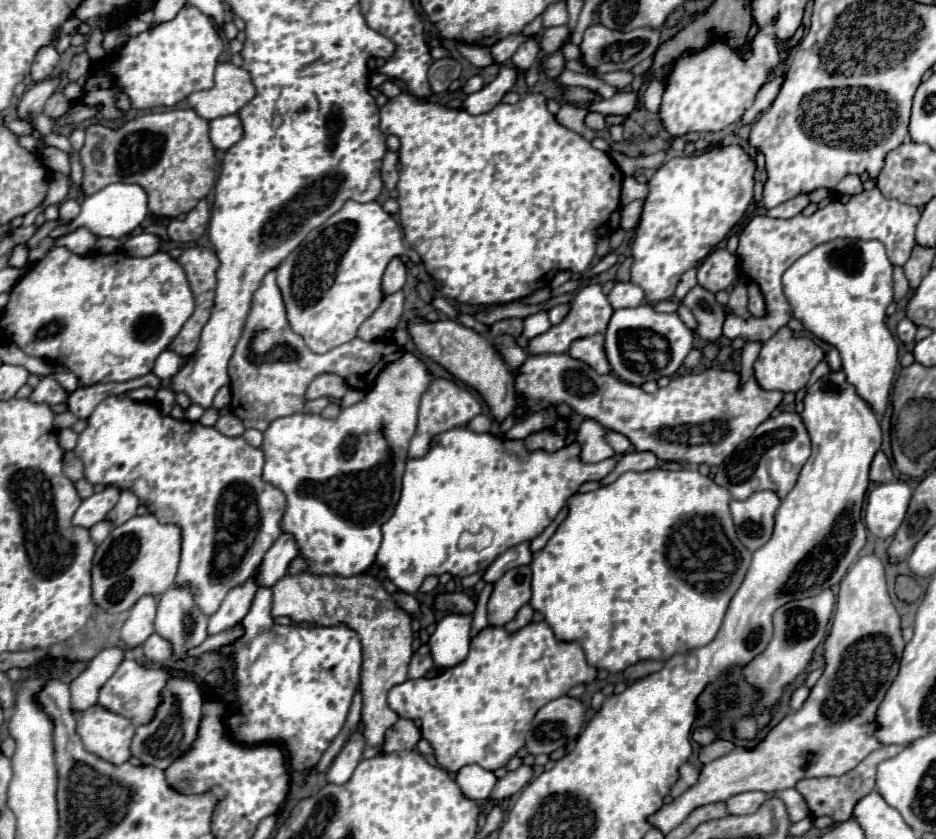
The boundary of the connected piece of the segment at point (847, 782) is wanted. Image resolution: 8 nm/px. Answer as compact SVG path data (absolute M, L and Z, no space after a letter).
M886 745L874 753L870 753L870 757L866 757L856 769L852 769L846 775L840 777L818 777L818 779L802 779L798 781L798 785L794 787L808 803L808 809L814 817L822 817L822 815L830 815L836 823L848 821L852 817L852 809L854 809L854 801L858 801L858 797L864 797L866 793L874 791L874 781L876 781L876 767L880 761L898 755L904 747L908 745Z

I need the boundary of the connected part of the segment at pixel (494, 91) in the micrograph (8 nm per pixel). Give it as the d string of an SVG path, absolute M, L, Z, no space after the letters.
M502 65L498 77L492 83L488 83L480 91L468 95L468 99L464 101L464 109L470 115L482 115L482 113L492 111L502 101L504 93L510 91L514 81L516 81L516 69L510 69L510 67Z

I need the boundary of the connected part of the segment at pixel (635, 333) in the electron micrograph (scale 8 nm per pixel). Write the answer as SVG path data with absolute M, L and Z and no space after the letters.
M650 303L634 309L616 309L608 329L604 333L604 351L612 371L632 383L644 385L646 381L658 381L664 375L674 375L690 353L694 331L688 329L676 313L660 313Z

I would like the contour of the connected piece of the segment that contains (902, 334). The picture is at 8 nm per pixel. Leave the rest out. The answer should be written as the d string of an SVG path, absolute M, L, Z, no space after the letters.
M902 319L898 323L898 331L896 331L898 339L902 343L912 343L914 341L914 335L916 335L916 325L910 321L910 319Z

